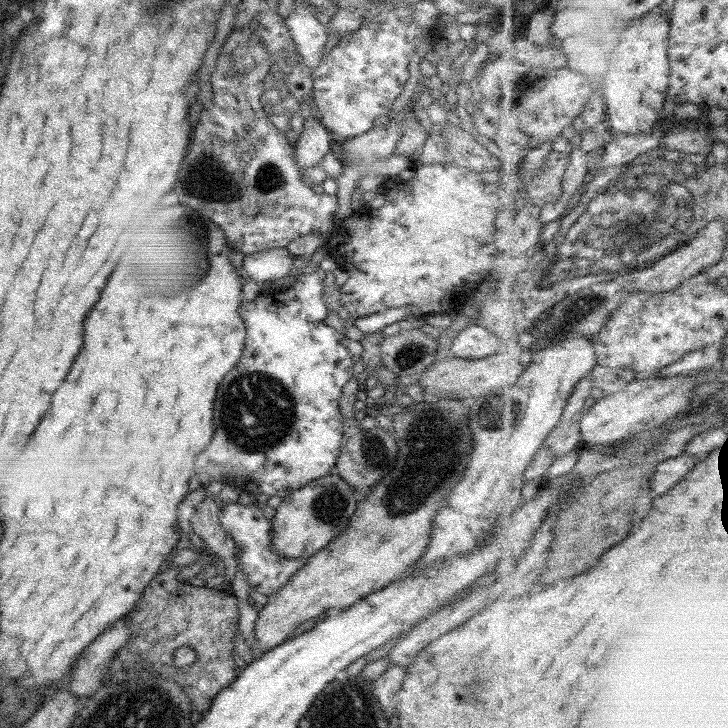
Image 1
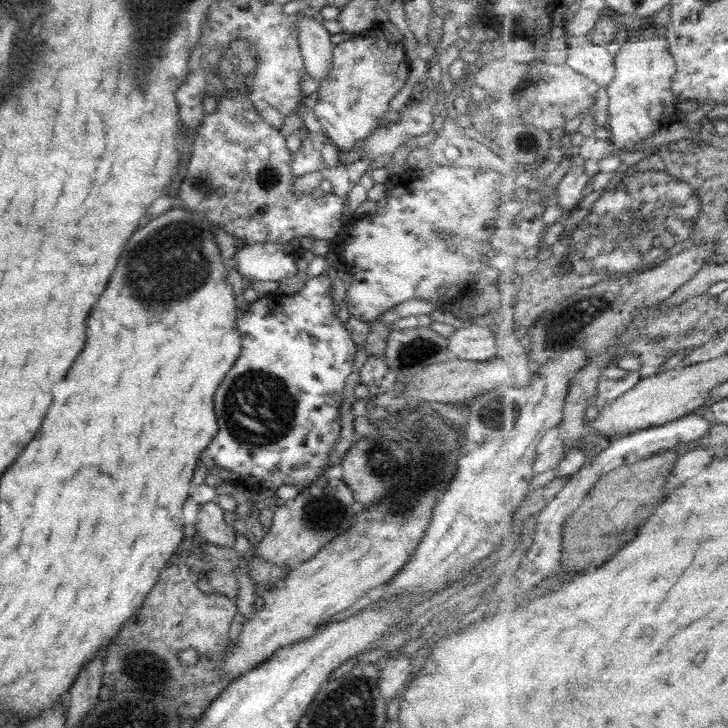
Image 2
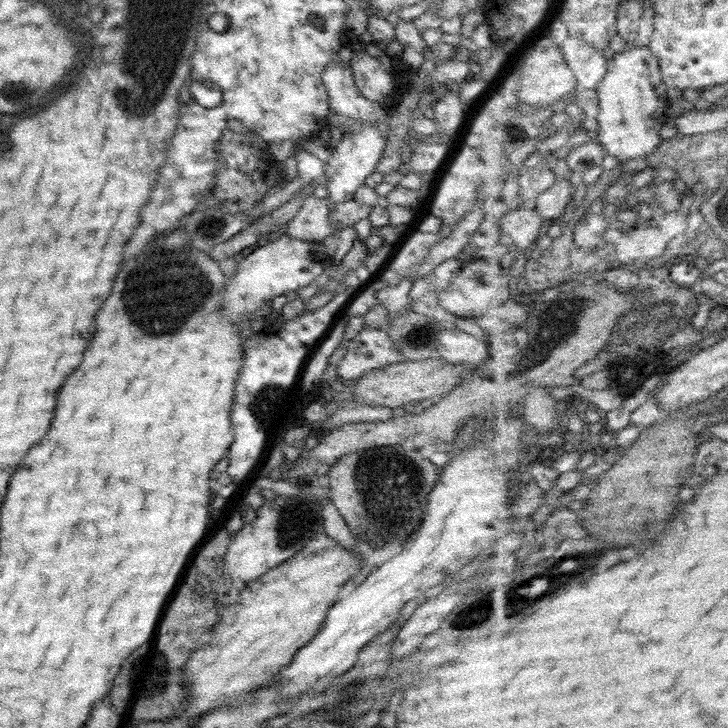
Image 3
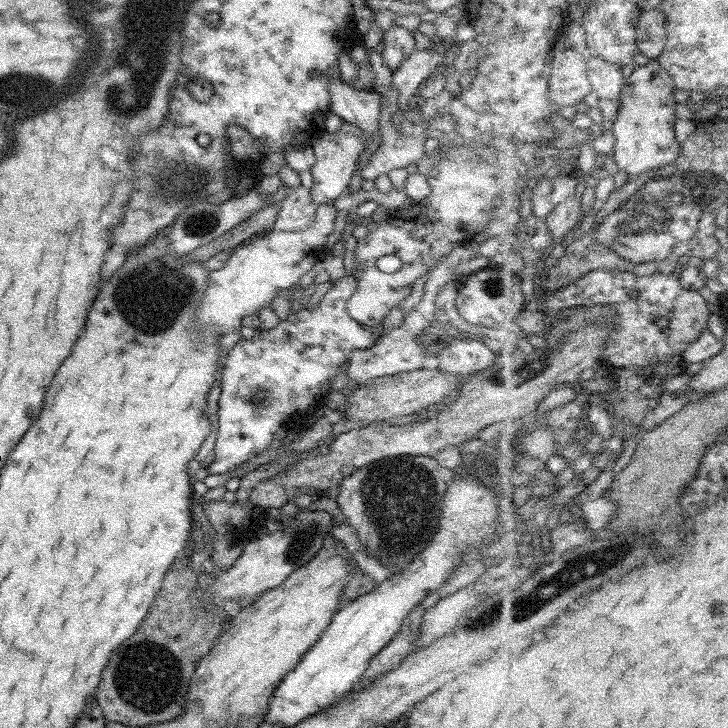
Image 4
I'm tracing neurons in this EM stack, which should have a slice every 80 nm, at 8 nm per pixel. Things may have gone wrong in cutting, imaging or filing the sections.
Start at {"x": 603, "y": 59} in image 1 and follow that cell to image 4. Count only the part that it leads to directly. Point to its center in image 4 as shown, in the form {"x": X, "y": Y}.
{"x": 607, "y": 78}

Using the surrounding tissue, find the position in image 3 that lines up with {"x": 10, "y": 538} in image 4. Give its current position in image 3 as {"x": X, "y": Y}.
{"x": 21, "y": 544}

